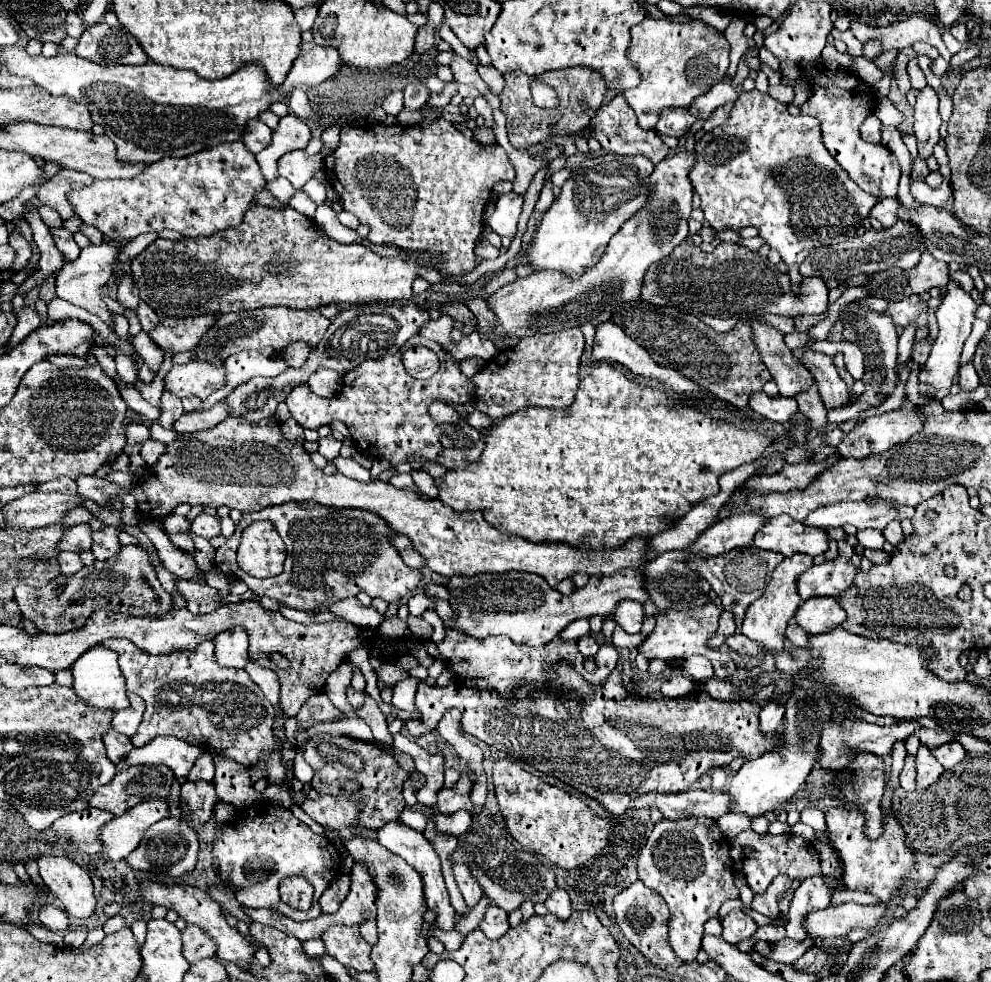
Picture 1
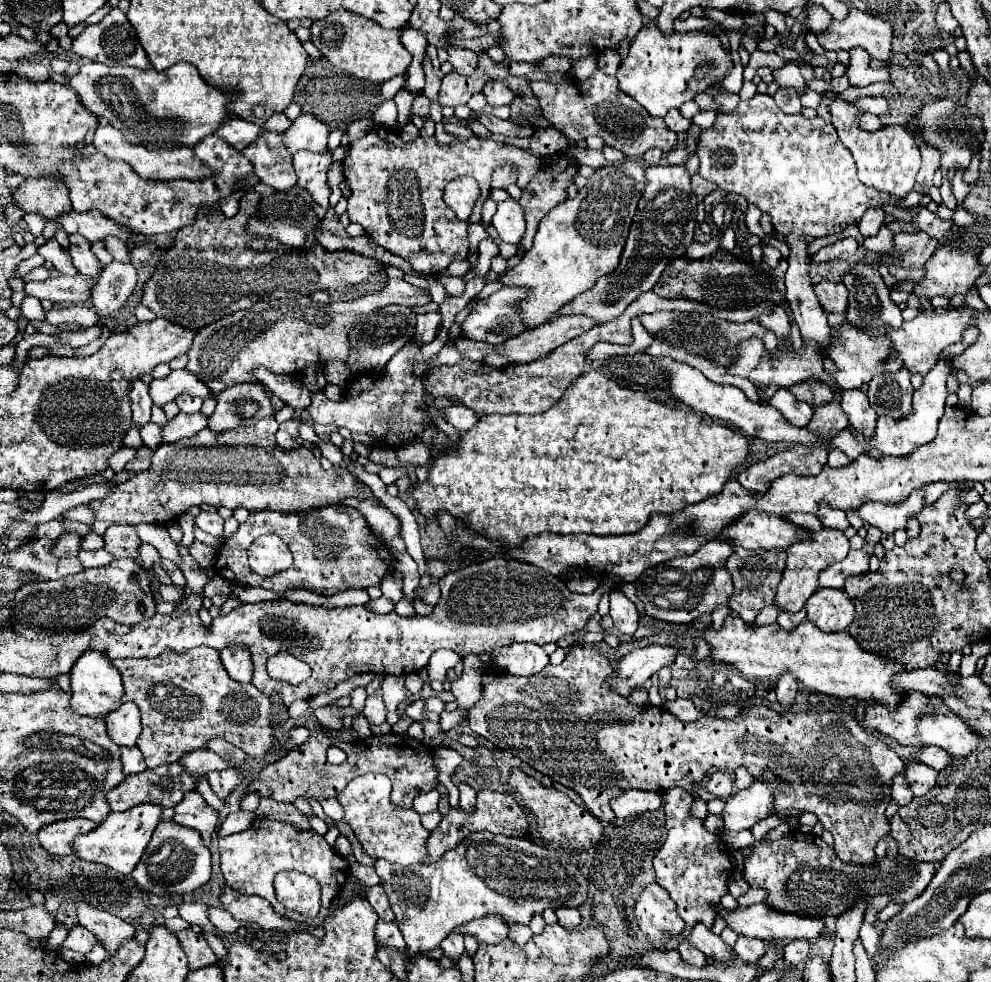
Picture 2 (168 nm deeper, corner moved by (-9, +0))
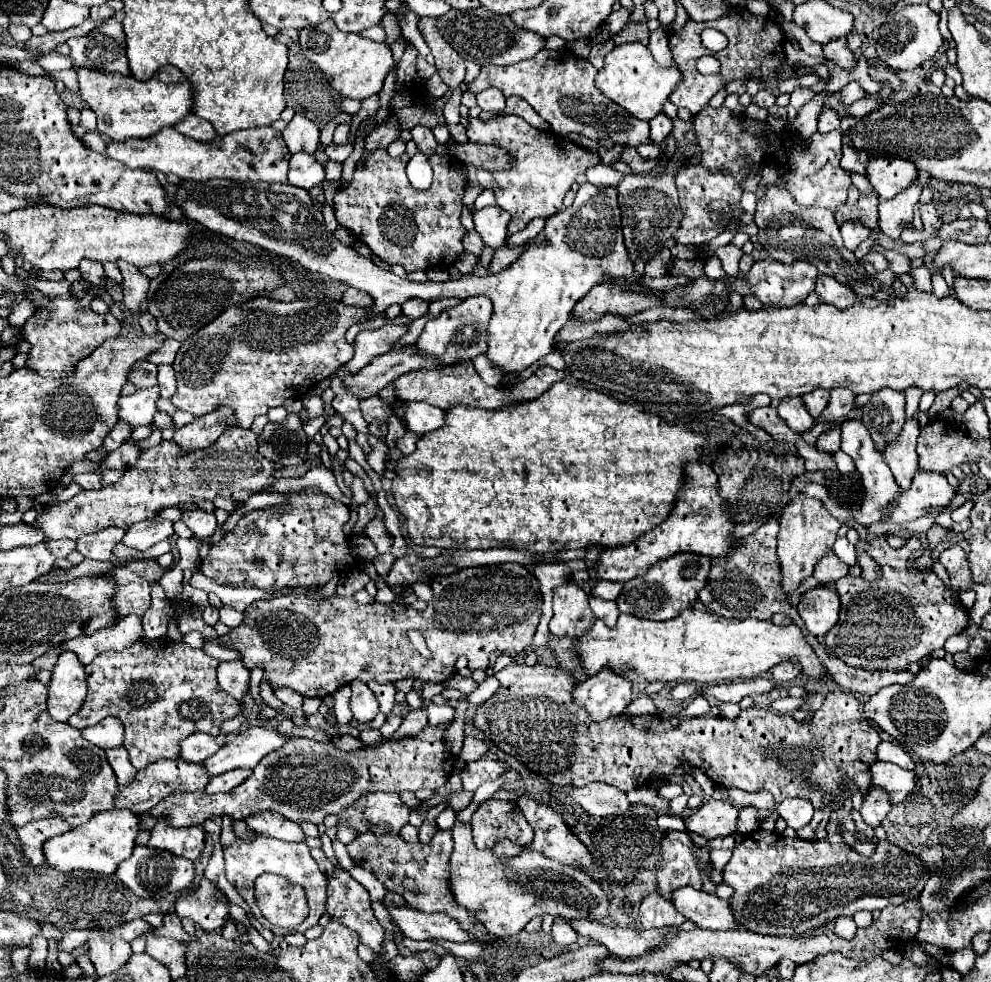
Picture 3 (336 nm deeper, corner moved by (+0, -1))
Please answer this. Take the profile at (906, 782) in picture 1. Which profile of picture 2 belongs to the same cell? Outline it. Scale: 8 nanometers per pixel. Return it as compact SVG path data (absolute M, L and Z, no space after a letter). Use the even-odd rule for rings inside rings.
M894 779L892 783L892 799L898 801L900 805L908 805L912 801L912 789L906 779Z

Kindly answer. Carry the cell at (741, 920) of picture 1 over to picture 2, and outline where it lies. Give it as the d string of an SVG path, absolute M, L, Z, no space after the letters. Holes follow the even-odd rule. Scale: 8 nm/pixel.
M738 935L738 941L736 941L734 949L736 949L736 957L742 963L754 965L764 955L764 941L756 939L756 937L748 937L748 935Z

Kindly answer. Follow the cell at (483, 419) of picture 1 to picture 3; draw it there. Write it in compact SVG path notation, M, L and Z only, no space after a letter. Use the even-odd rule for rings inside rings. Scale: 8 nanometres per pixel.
M403 402L403 412L401 424L419 436L443 426L445 412L427 402Z

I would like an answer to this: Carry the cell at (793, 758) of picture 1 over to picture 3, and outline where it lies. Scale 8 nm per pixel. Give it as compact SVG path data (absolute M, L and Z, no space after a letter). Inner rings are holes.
M709 800L701 808L695 808L685 816L685 830L711 840L735 832L735 822L737 822L735 806L721 800Z

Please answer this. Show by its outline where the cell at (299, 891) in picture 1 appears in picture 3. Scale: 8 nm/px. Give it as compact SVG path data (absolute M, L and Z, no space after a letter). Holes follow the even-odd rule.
M259 876L255 880L255 900L261 914L275 926L295 928L307 918L307 896L303 888L283 876Z

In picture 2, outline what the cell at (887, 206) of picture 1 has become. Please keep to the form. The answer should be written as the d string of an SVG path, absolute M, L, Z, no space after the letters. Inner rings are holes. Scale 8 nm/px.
M872 207L864 213L864 217L860 217L858 221L858 227L860 227L860 233L864 237L870 237L870 235L876 235L878 229L884 225L884 215L886 211L880 209L880 207Z

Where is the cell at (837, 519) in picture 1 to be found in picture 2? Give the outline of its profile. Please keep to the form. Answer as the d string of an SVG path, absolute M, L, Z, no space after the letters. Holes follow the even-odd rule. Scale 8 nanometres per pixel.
M916 489L902 503L886 505L886 503L868 501L868 503L852 509L852 511L856 511L864 523L880 529L882 533L894 533L896 529L906 527L908 519L916 517L922 511L922 507L924 507L922 501L924 501L924 491Z

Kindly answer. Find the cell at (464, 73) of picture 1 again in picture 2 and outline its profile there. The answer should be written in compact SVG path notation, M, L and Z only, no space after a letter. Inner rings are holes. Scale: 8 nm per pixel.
M452 47L452 49L448 49L448 55L450 55L450 63L454 65L454 69L460 75L472 75L474 73L476 63L478 63L478 57L474 51Z

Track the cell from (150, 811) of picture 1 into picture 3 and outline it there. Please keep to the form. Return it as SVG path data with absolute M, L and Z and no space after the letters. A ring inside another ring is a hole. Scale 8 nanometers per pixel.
M113 808L107 812L99 812L87 824L73 828L65 834L59 834L55 838L49 838L43 844L45 864L63 874L69 874L75 870L113 874L115 866L119 866L119 862L123 862L131 856L137 832L139 832L139 818L135 814L131 814L129 810Z

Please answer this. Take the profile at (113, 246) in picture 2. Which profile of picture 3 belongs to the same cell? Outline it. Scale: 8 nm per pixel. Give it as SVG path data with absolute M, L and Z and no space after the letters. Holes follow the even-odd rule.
M117 262L121 274L123 274L123 304L125 308L129 308L131 312L139 314L141 312L141 304L147 298L149 292L149 278L135 266L127 266L127 262Z

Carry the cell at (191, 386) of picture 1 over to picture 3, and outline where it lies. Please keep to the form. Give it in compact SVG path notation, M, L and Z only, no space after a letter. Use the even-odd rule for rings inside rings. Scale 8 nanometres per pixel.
M147 388L147 390L137 390L131 396L119 398L119 422L127 422L131 428L145 426L153 422L155 414L155 402L159 400L159 388Z

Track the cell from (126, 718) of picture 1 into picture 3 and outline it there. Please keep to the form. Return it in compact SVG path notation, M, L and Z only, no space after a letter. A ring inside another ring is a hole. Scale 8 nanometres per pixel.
M105 718L103 722L99 722L91 728L83 728L81 734L87 742L91 742L103 750L117 748L123 744L123 724L119 722L119 718Z

